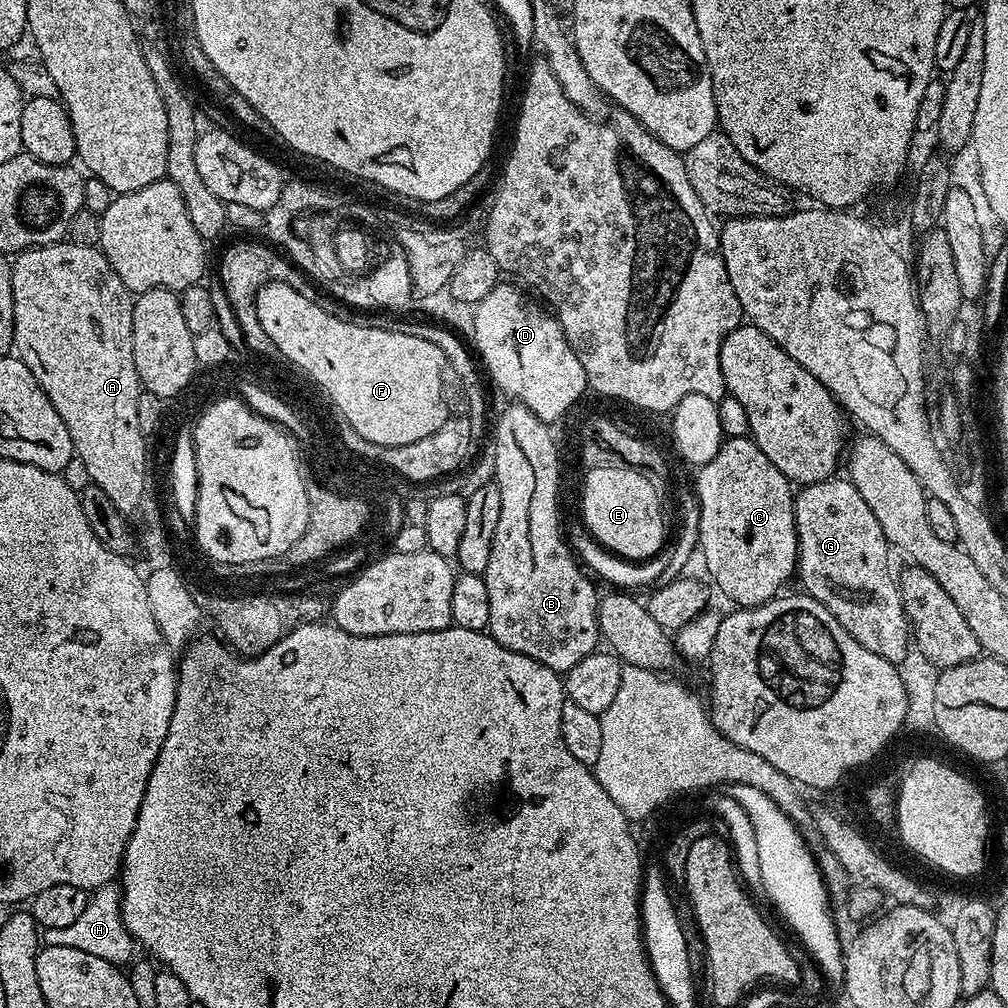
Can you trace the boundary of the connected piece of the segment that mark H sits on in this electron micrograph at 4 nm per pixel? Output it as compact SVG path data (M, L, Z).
M119 883L104 884L89 895L86 906L70 926L45 928L42 932L43 943L47 946L71 946L74 950L83 950L86 954L94 954L94 958L103 958L105 962L117 966L128 966L133 963L132 935L126 930L122 910L120 909Z

